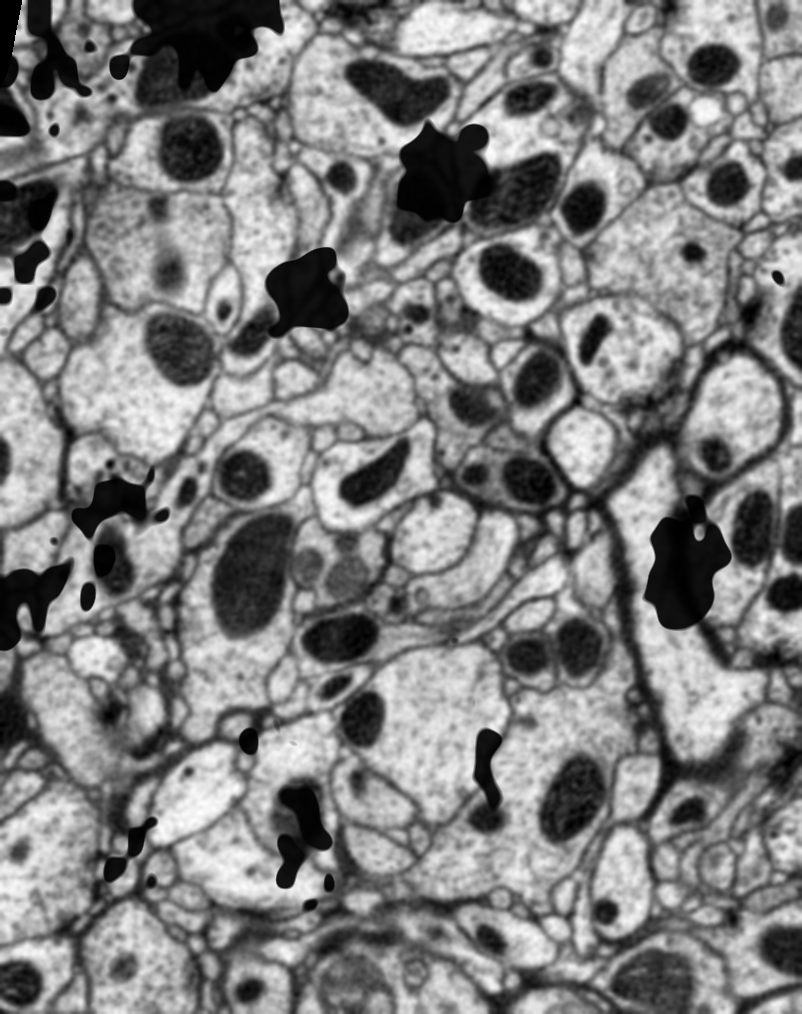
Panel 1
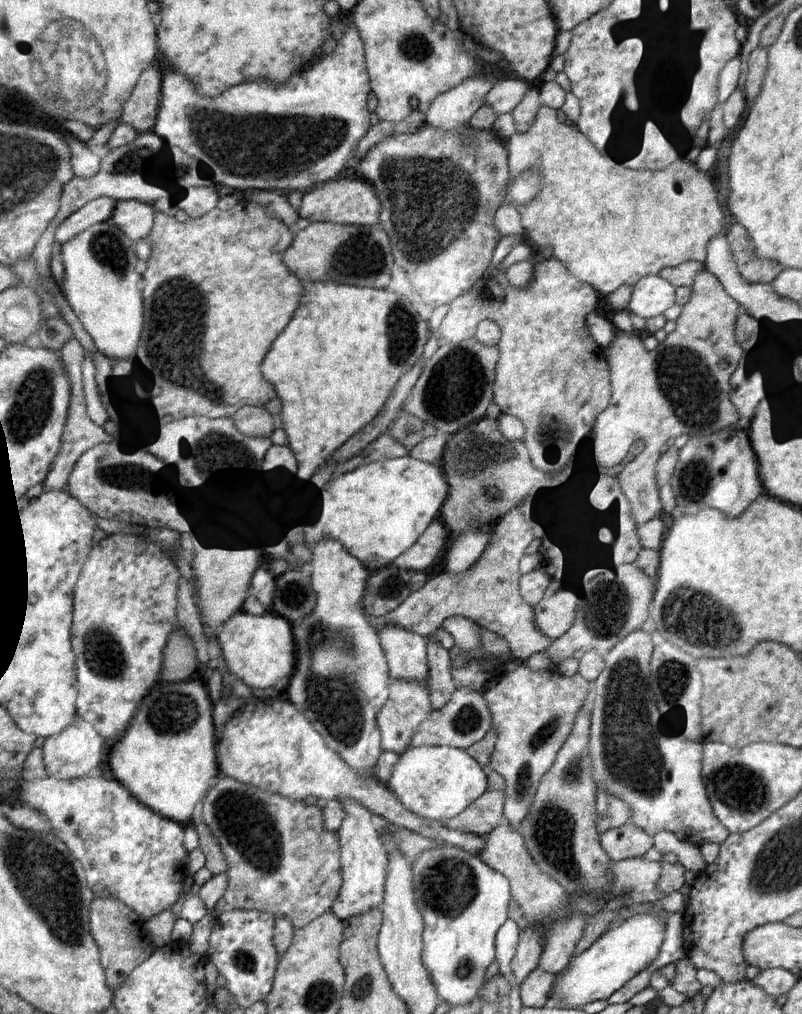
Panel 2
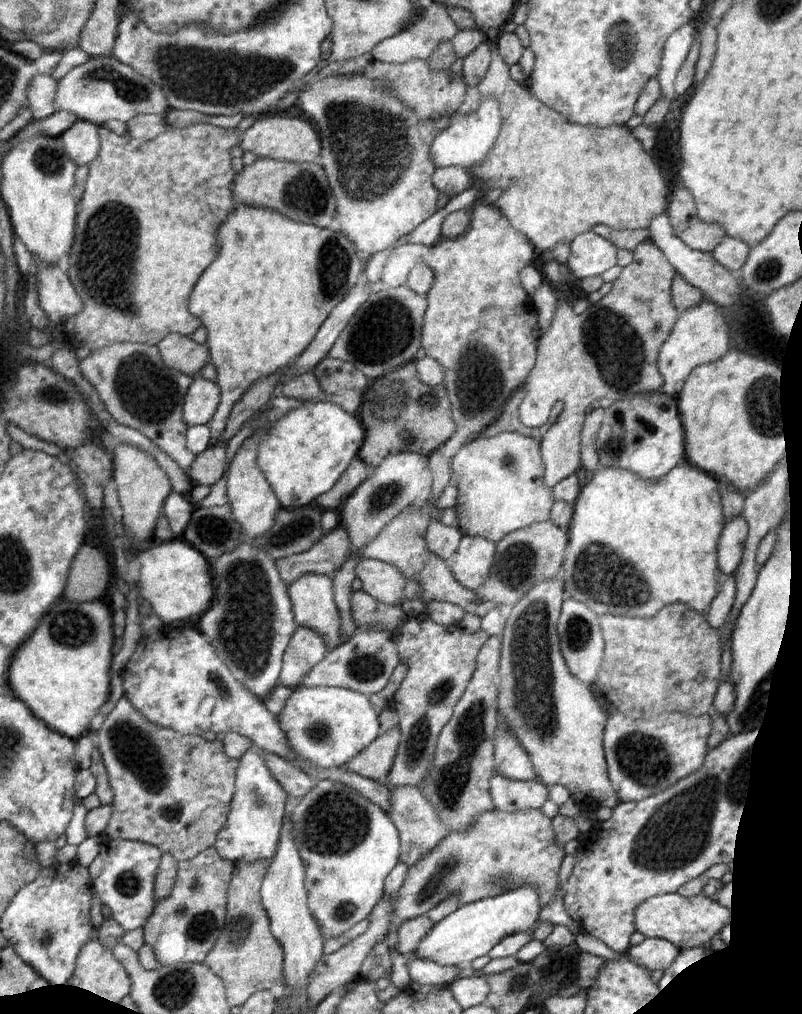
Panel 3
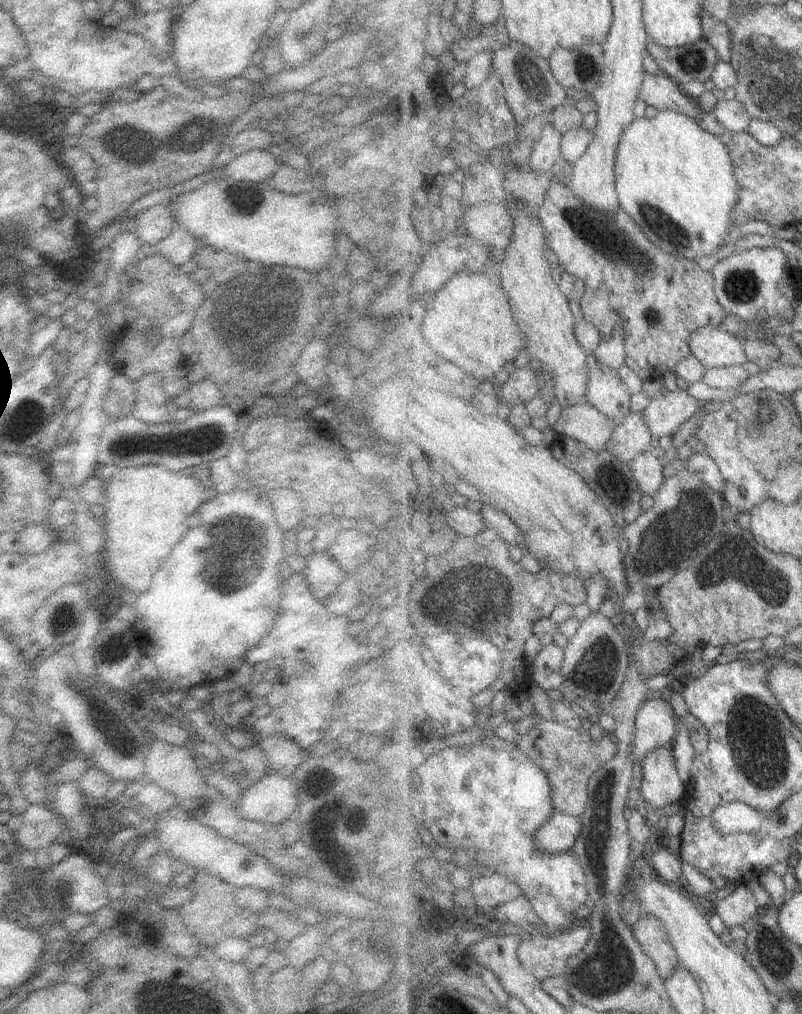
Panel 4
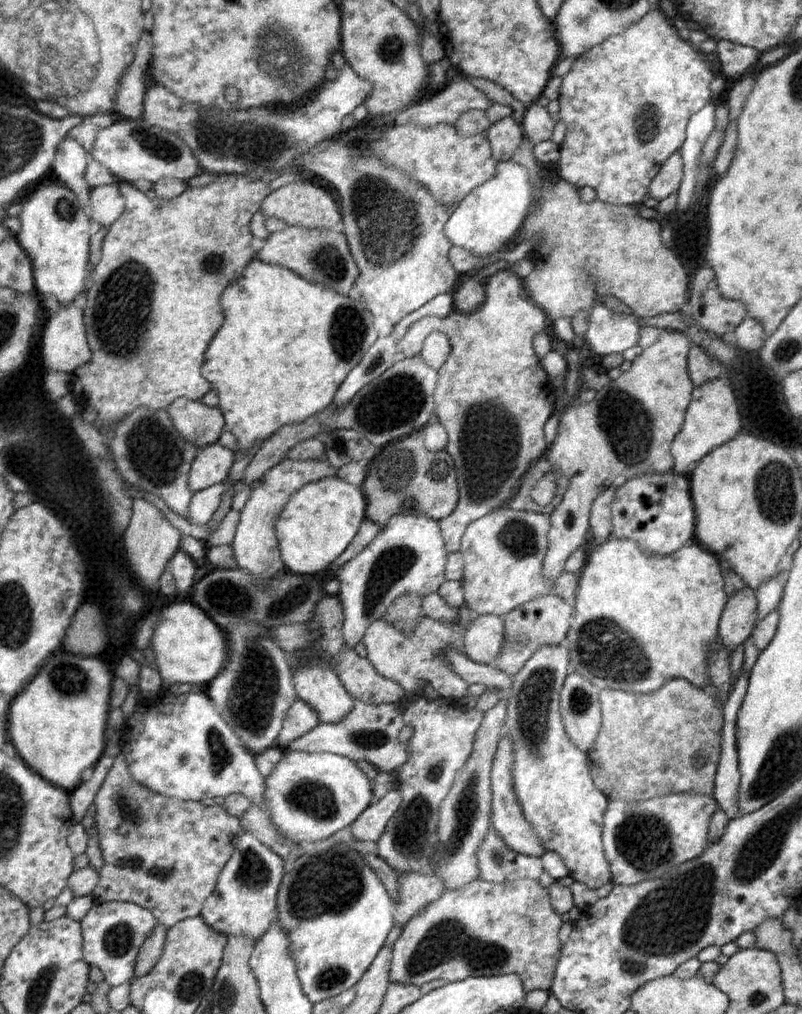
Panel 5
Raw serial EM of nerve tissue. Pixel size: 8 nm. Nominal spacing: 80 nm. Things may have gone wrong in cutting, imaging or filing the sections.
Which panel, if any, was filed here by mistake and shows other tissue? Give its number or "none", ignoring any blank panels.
4

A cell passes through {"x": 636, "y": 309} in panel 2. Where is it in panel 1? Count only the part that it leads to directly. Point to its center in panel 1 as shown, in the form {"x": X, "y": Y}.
{"x": 95, "y": 655}

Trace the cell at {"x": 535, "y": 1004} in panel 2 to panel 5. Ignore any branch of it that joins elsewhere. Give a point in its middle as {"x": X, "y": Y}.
{"x": 399, "y": 996}

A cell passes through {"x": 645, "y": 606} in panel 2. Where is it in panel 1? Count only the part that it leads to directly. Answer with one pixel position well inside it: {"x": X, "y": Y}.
{"x": 230, "y": 394}

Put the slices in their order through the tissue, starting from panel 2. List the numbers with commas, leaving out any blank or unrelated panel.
2, 3, 5, 1

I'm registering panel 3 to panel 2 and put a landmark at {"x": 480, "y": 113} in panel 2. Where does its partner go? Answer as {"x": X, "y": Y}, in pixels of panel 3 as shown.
{"x": 433, "y": 61}

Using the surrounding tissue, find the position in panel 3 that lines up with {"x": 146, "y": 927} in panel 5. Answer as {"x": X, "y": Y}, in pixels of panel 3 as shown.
{"x": 153, "y": 866}

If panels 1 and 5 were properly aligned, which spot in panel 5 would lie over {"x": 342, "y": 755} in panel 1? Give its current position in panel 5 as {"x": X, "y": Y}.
{"x": 354, "y": 291}

